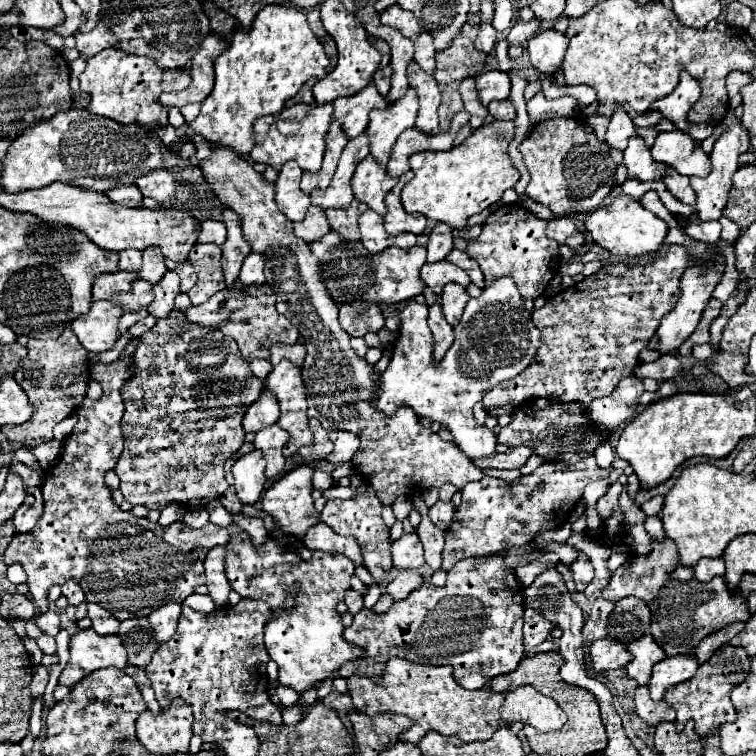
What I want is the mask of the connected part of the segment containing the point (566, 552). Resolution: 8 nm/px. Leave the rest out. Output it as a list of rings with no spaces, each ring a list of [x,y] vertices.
[[[550,543],[550,545],[548,545],[546,549],[542,549],[542,551],[554,551],[554,553],[560,557],[560,561],[566,563],[566,565],[570,565],[572,559],[576,559],[576,555],[578,555],[578,551],[576,551],[574,547],[570,547],[568,543]]]

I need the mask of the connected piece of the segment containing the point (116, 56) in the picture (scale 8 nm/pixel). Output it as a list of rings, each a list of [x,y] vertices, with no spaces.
[[[108,47],[86,59],[86,69],[80,75],[80,91],[92,97],[88,111],[110,117],[118,123],[140,123],[146,129],[168,125],[168,109],[158,103],[162,91],[182,91],[190,85],[186,69],[162,69],[148,55],[126,53],[120,47]]]

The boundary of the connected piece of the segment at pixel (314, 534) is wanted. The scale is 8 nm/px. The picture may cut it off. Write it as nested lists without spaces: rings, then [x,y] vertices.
[[[316,523],[314,527],[308,529],[308,533],[304,535],[304,547],[312,549],[312,551],[342,553],[350,561],[354,561],[356,565],[362,565],[362,555],[360,555],[358,543],[354,539],[348,539],[348,537],[342,537],[342,535],[334,533],[324,523]]]

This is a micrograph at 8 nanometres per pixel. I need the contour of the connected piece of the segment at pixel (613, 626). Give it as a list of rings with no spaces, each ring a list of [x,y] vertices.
[[[624,597],[616,603],[612,613],[608,615],[608,635],[614,641],[624,645],[632,643],[632,639],[640,639],[640,635],[648,633],[650,609],[644,601]]]

